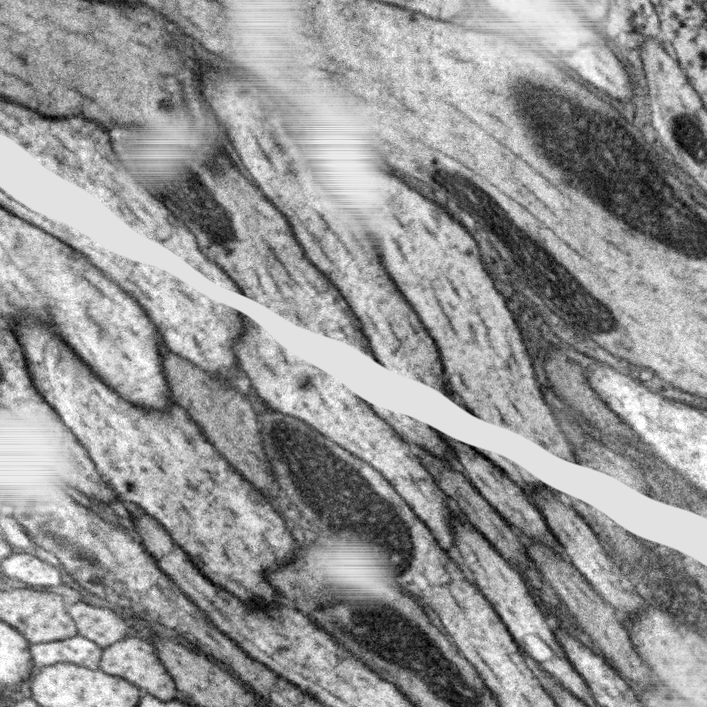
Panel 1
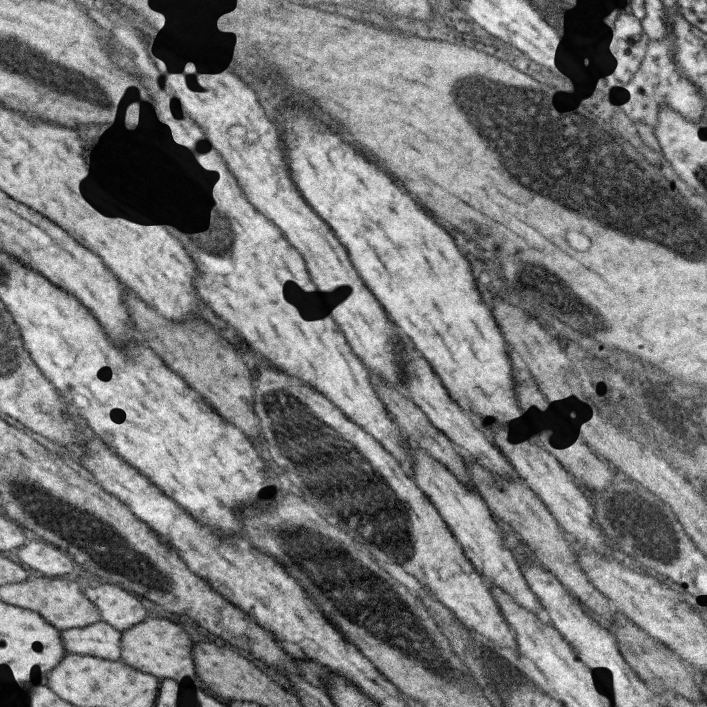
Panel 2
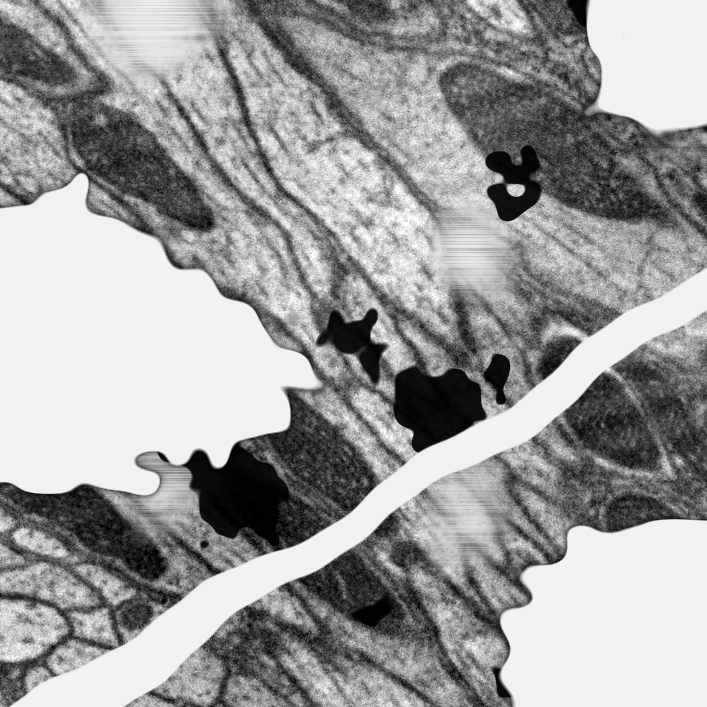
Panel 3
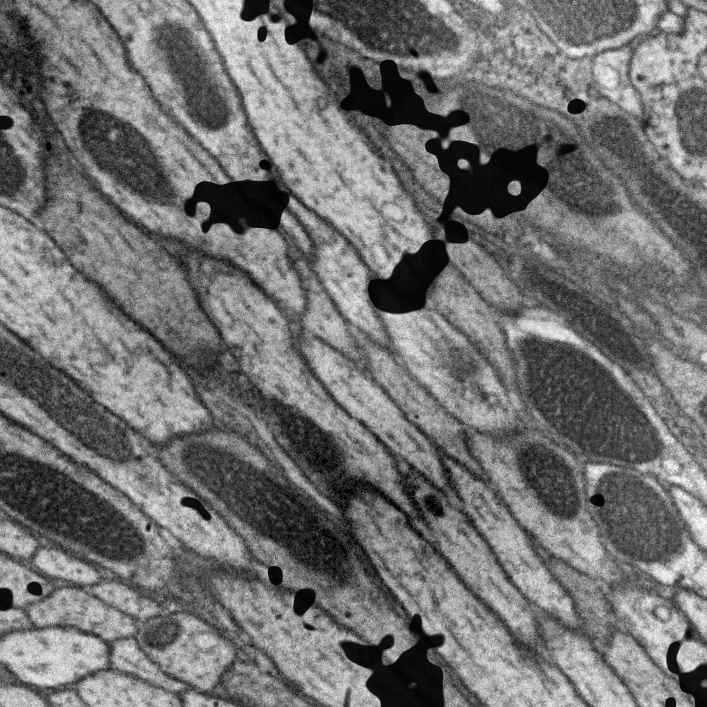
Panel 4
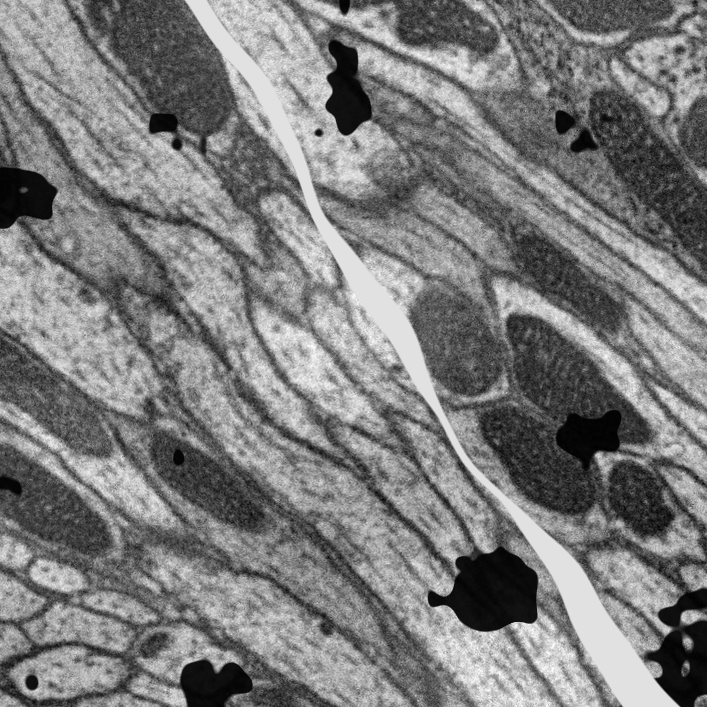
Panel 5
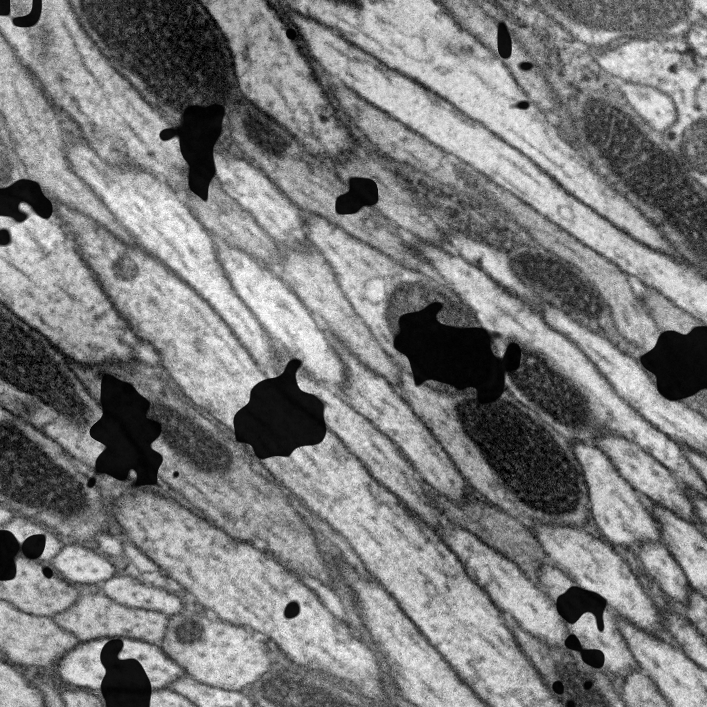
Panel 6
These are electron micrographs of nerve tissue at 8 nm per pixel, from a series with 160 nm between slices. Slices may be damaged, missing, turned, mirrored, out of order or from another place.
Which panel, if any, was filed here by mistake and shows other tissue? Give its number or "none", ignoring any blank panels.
none

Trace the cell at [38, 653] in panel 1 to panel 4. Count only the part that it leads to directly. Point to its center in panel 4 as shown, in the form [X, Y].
[125, 655]

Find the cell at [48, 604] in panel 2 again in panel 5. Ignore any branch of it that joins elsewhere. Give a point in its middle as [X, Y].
[59, 625]

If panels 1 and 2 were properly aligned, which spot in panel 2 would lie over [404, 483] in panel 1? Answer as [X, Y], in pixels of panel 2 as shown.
[410, 472]

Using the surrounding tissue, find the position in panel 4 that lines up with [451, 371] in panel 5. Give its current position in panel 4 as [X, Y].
[445, 375]

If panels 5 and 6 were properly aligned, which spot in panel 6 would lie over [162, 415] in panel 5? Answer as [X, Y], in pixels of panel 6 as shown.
[178, 405]

